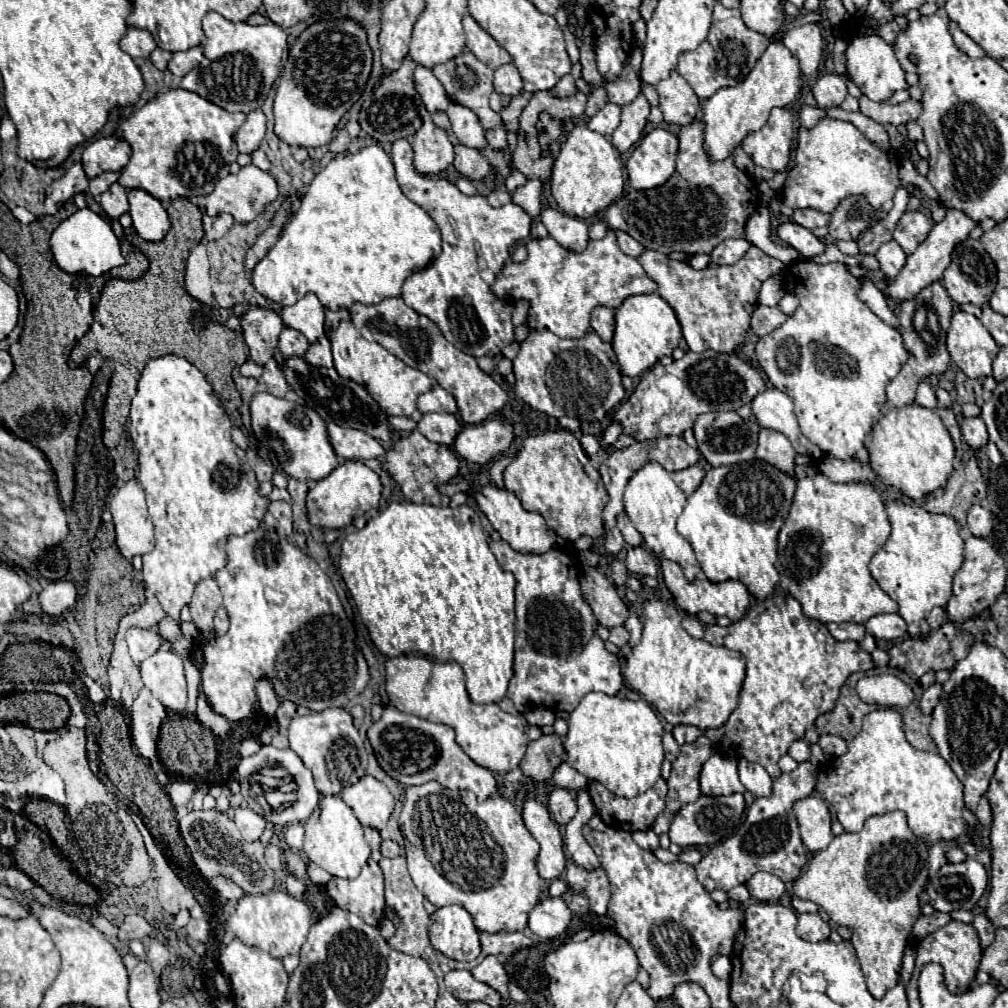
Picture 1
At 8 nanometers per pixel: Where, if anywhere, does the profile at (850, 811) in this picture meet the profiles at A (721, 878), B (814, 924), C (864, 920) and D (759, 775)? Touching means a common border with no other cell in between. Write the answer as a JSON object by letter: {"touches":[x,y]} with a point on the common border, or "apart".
{"A":{"touches":[816,780]},"B":"apart","C":{"touches":[887,813]},"D":"apart"}

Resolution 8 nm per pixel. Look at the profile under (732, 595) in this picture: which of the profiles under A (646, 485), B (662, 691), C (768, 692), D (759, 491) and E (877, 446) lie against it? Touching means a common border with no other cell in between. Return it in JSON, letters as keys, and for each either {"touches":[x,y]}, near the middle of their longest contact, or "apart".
{"A":{"touches":[681,568]},"B":{"touches":[678,608]},"C":{"touches":[744,614]},"D":{"touches":[730,579]},"E":"apart"}

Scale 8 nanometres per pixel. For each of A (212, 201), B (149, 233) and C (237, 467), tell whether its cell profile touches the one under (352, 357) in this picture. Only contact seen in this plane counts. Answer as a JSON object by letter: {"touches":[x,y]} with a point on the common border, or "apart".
{"A":"apart","B":"apart","C":"apart"}

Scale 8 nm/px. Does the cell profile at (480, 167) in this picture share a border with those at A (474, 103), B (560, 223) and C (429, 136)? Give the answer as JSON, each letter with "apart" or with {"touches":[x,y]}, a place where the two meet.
{"A":"apart","B":"apart","C":{"touches":[453,157]}}

